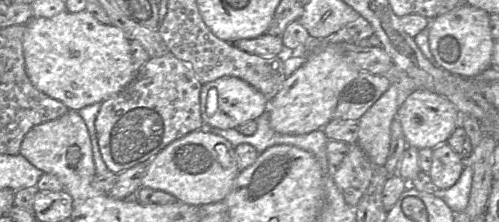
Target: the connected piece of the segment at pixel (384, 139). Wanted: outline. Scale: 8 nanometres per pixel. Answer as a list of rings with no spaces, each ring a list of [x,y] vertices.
[[[414,78],[391,84],[358,120],[358,145],[375,167],[386,163],[390,149],[391,124],[405,99],[417,89],[424,88]]]

